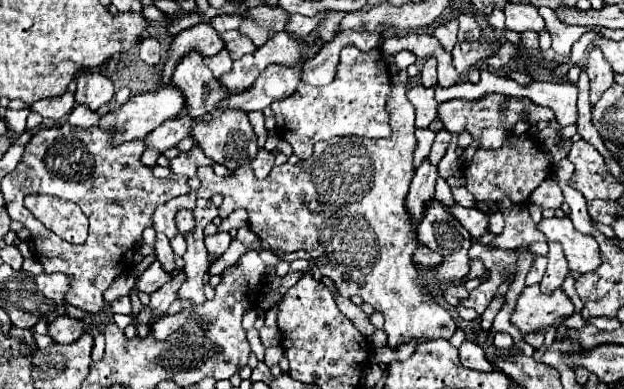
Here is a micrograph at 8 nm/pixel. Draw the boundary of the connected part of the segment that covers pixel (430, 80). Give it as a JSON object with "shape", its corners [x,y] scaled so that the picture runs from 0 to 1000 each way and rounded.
{"shape":[[[686,149],[676,185],[673,185],[673,206],[679,221],[699,221],[699,149]]]}

